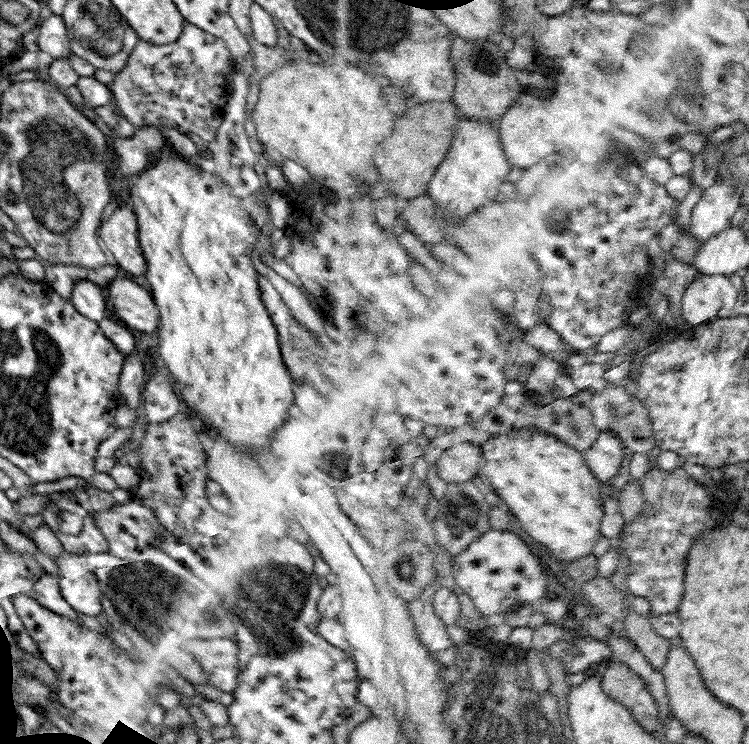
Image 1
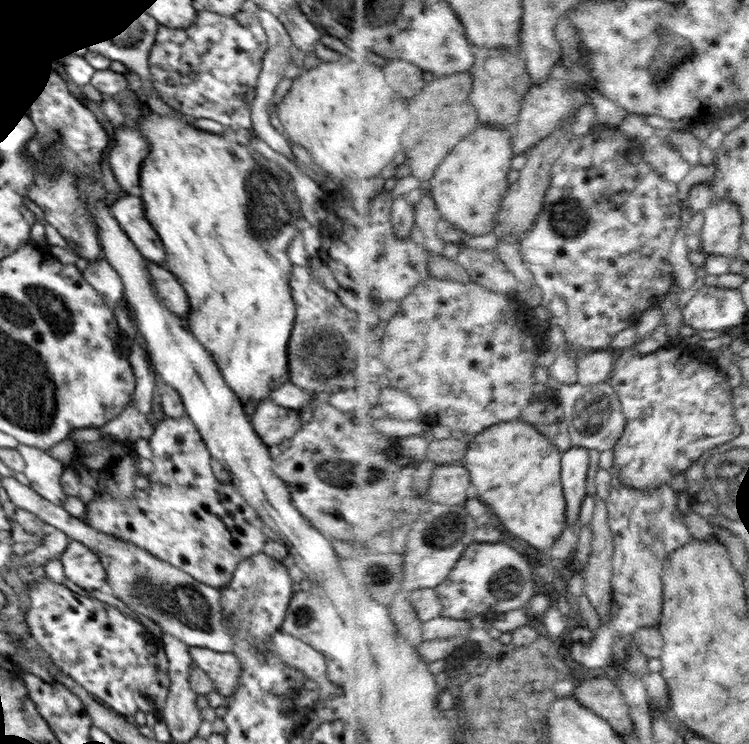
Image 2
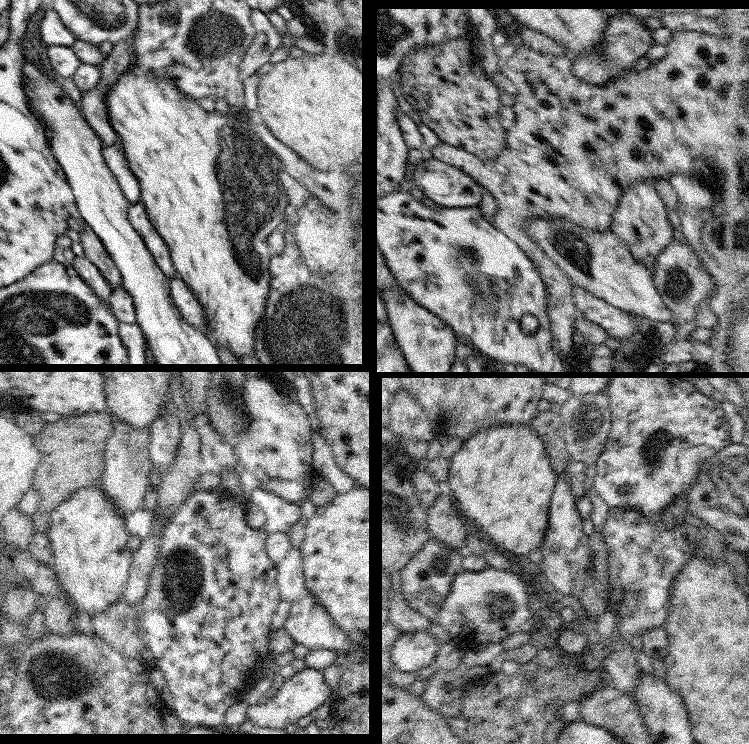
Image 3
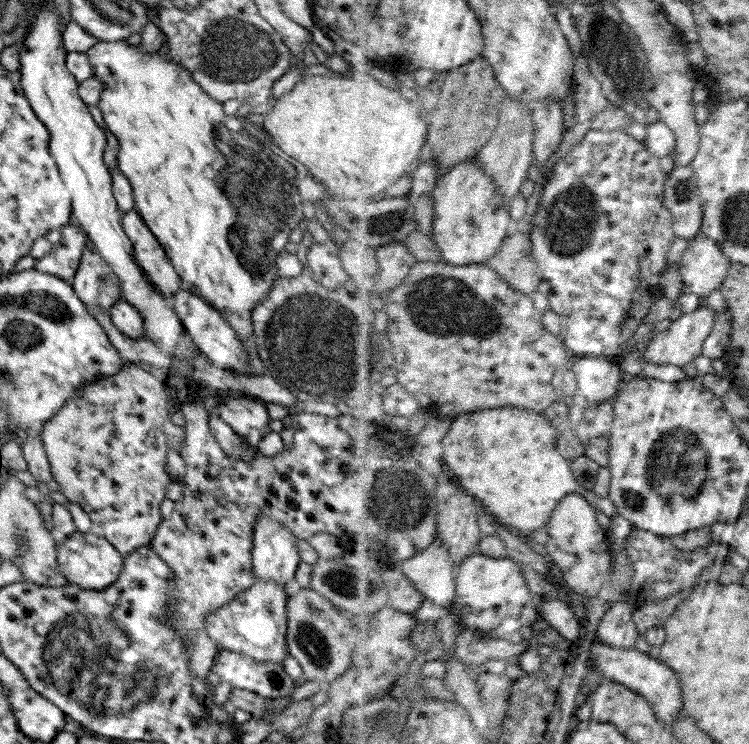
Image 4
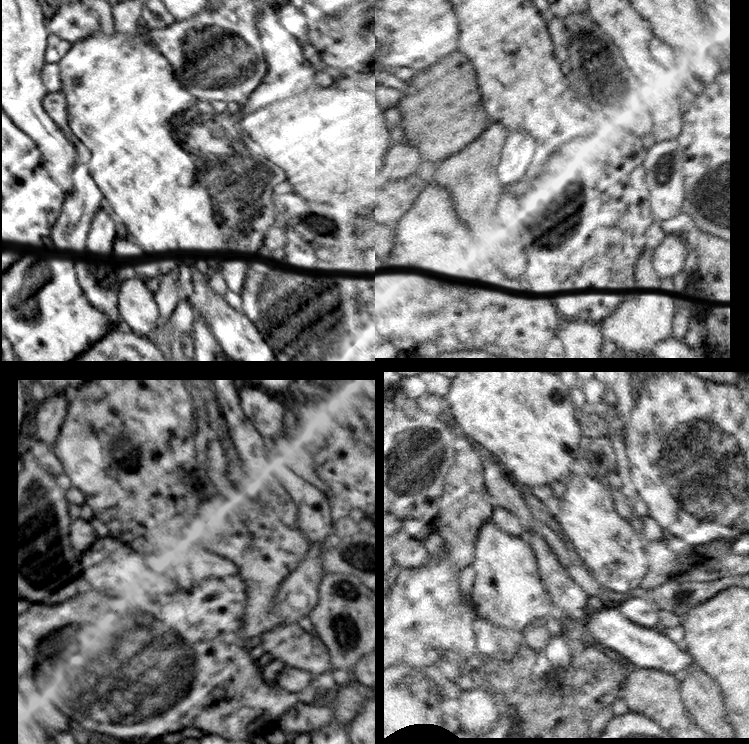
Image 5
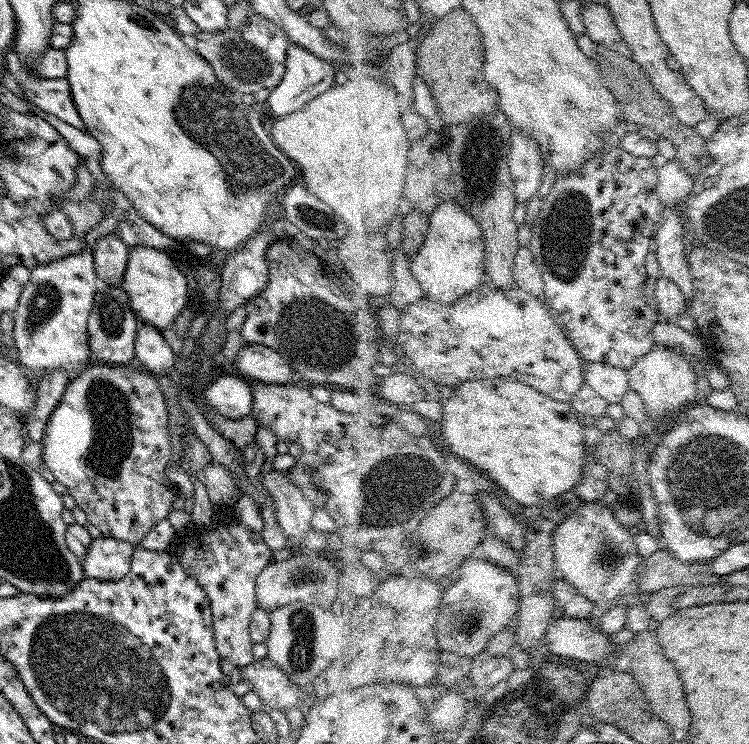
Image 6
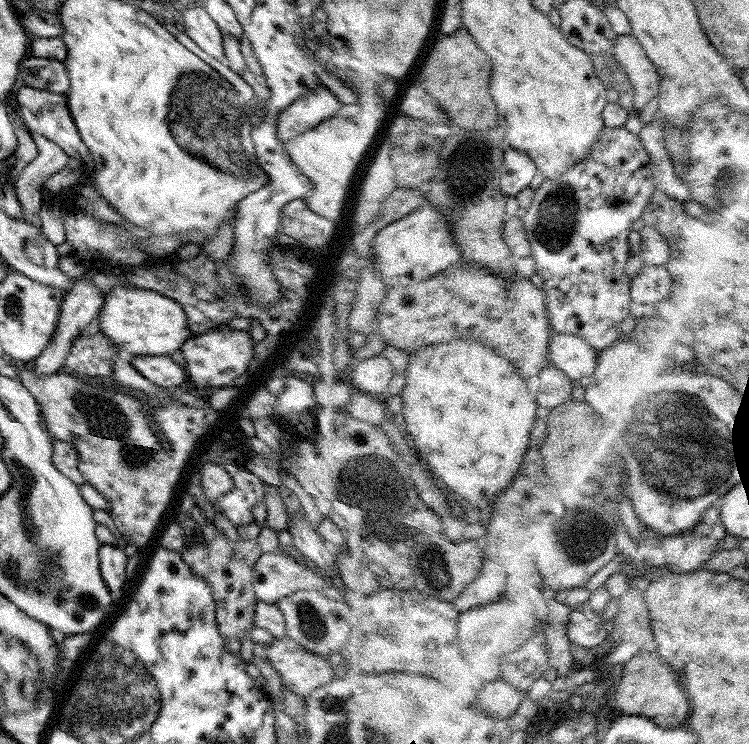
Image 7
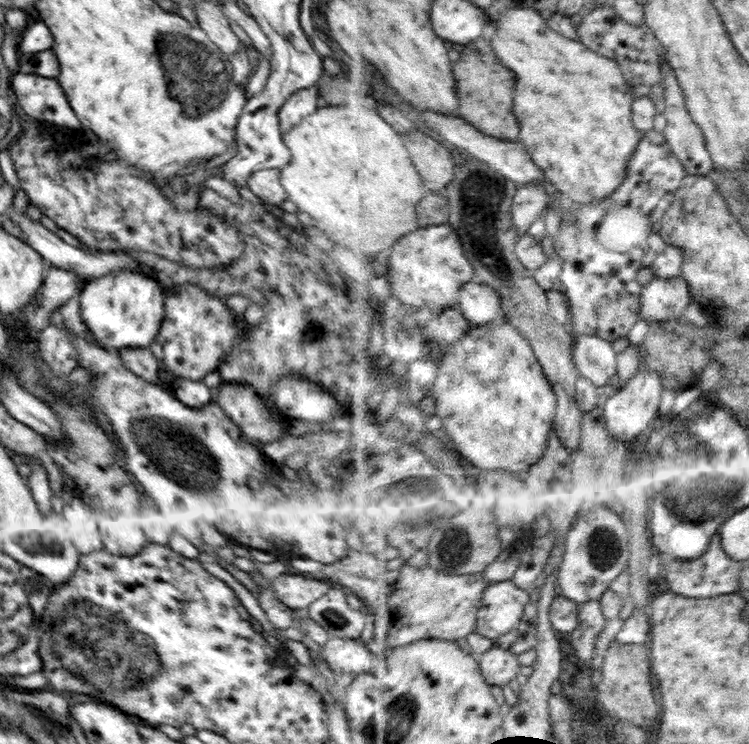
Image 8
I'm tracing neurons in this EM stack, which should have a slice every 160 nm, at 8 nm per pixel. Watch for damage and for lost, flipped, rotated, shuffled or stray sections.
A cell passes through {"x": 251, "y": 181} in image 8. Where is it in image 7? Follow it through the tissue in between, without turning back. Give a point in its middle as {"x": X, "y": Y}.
{"x": 316, "y": 232}

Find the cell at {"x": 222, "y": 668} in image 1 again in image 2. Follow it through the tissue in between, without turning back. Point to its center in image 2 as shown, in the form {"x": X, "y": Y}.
{"x": 225, "y": 670}

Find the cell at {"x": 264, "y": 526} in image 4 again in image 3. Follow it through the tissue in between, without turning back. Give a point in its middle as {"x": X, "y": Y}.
{"x": 643, "y": 224}

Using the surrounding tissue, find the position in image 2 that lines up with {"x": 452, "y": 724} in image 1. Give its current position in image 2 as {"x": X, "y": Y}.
{"x": 423, "y": 720}

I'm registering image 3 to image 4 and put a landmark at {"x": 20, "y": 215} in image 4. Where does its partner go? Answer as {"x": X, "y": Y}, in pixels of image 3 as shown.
{"x": 30, "y": 216}

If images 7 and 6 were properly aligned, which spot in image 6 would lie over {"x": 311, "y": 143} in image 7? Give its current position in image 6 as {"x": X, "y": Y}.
{"x": 306, "y": 129}

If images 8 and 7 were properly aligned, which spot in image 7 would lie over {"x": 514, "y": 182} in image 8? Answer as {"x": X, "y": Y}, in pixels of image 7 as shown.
{"x": 499, "y": 167}

